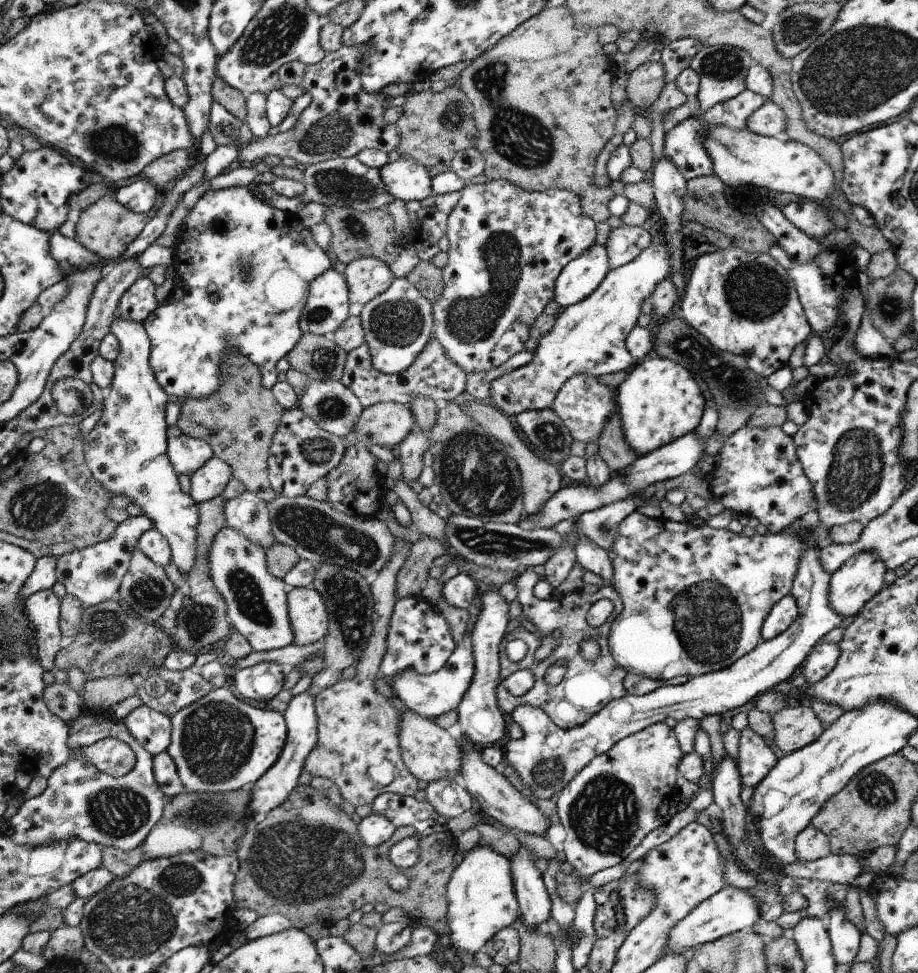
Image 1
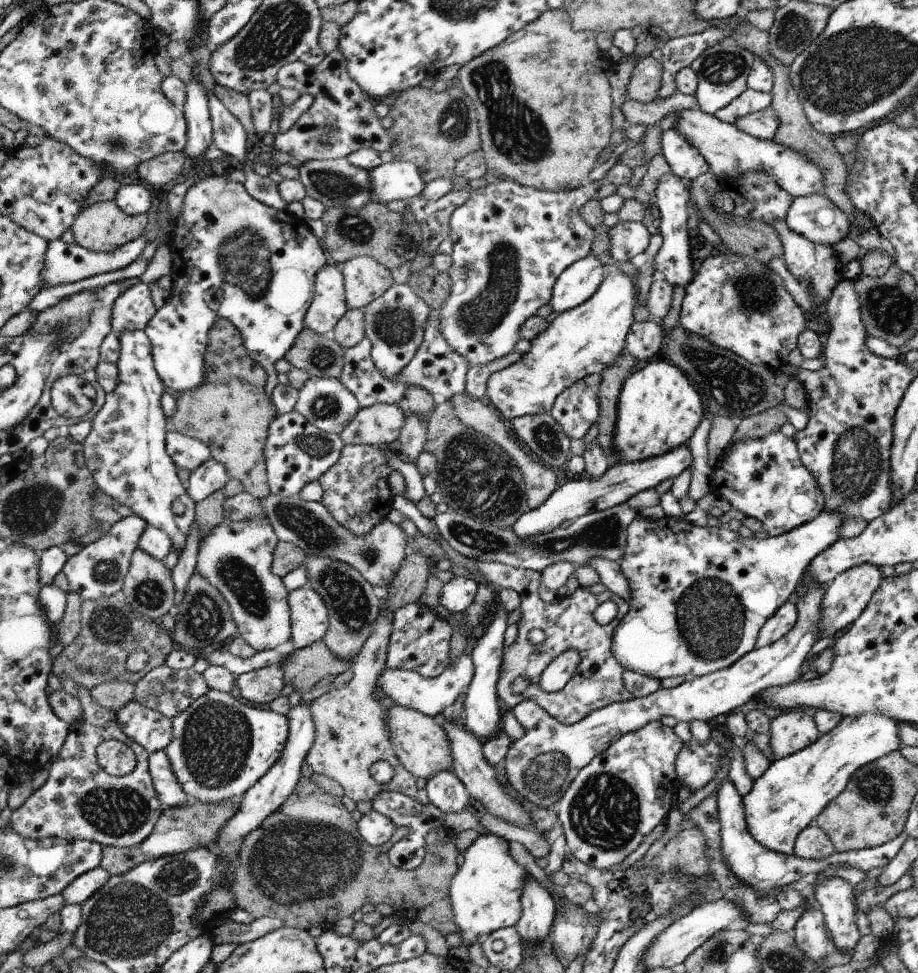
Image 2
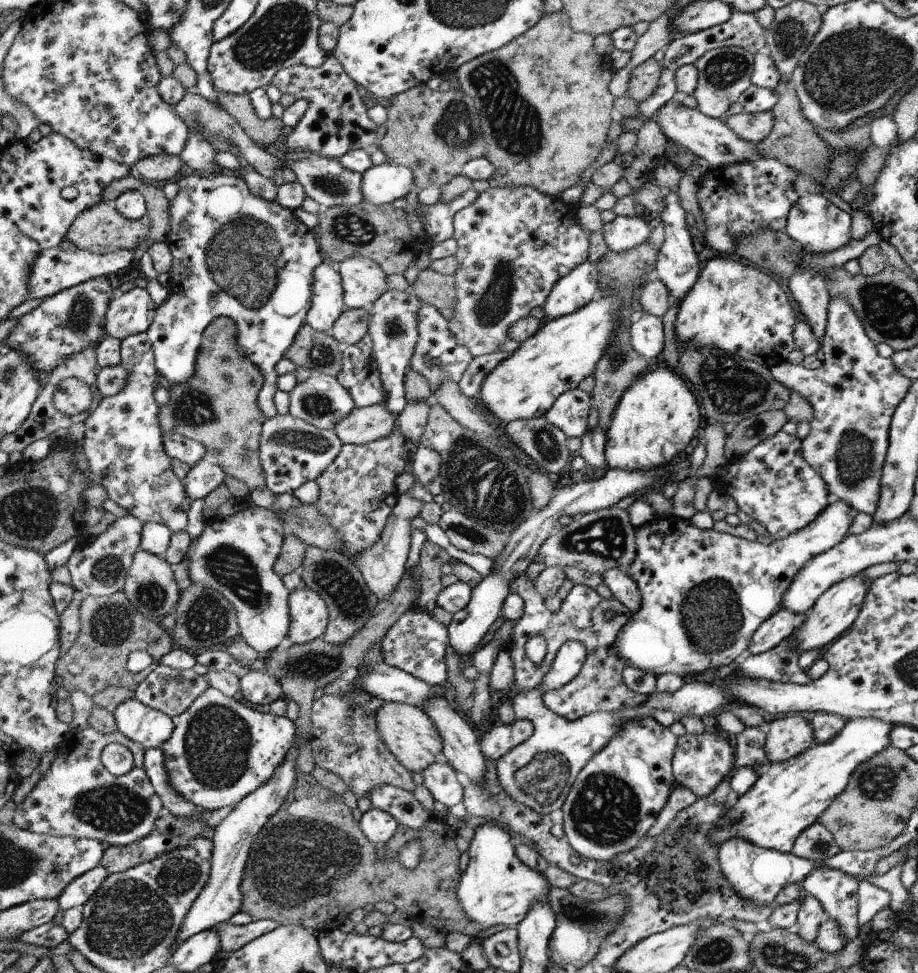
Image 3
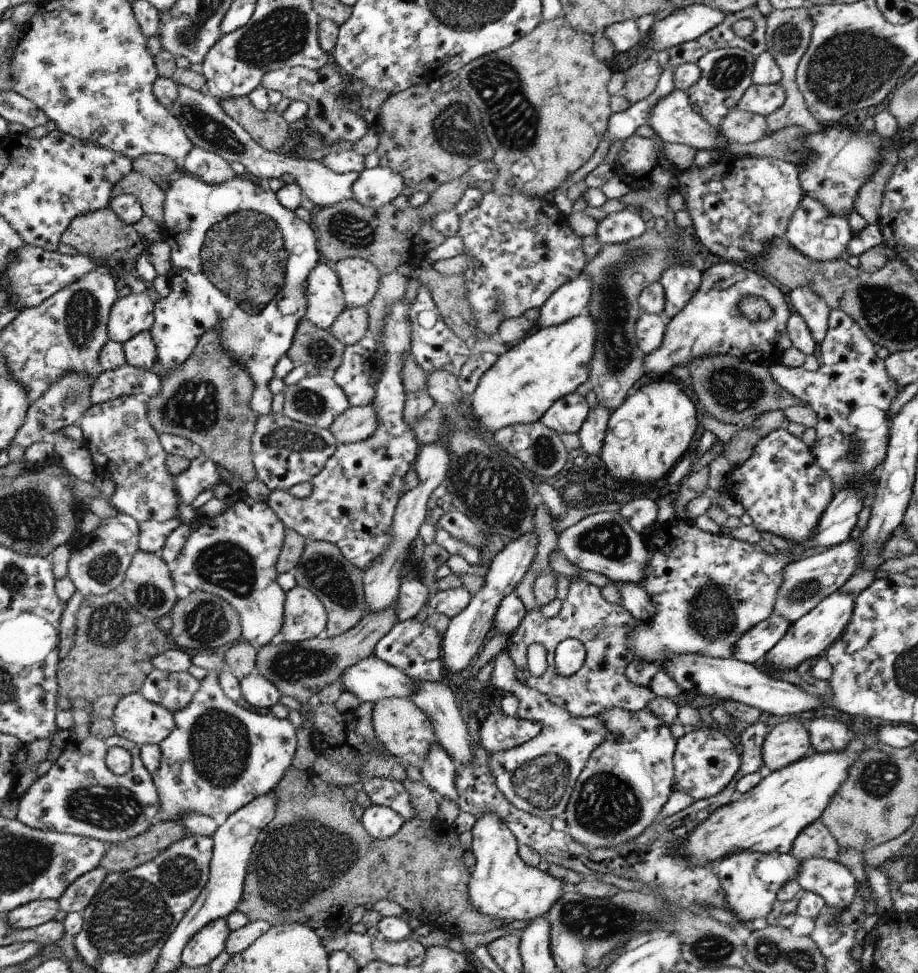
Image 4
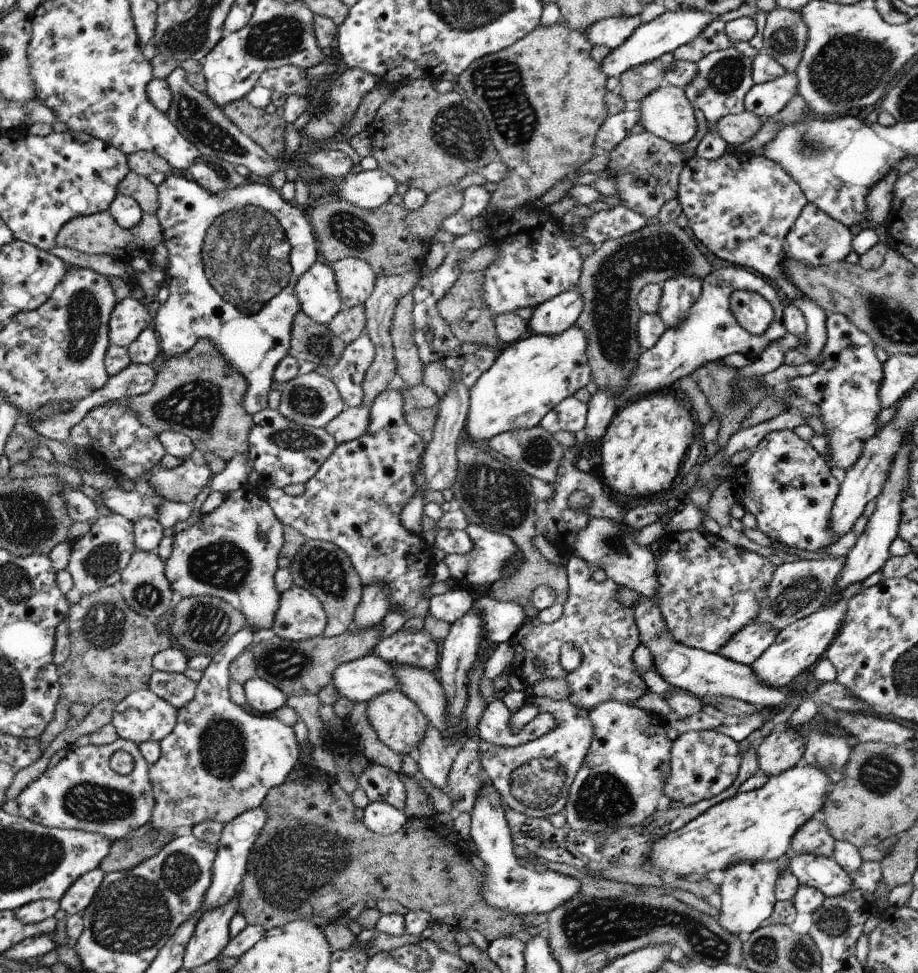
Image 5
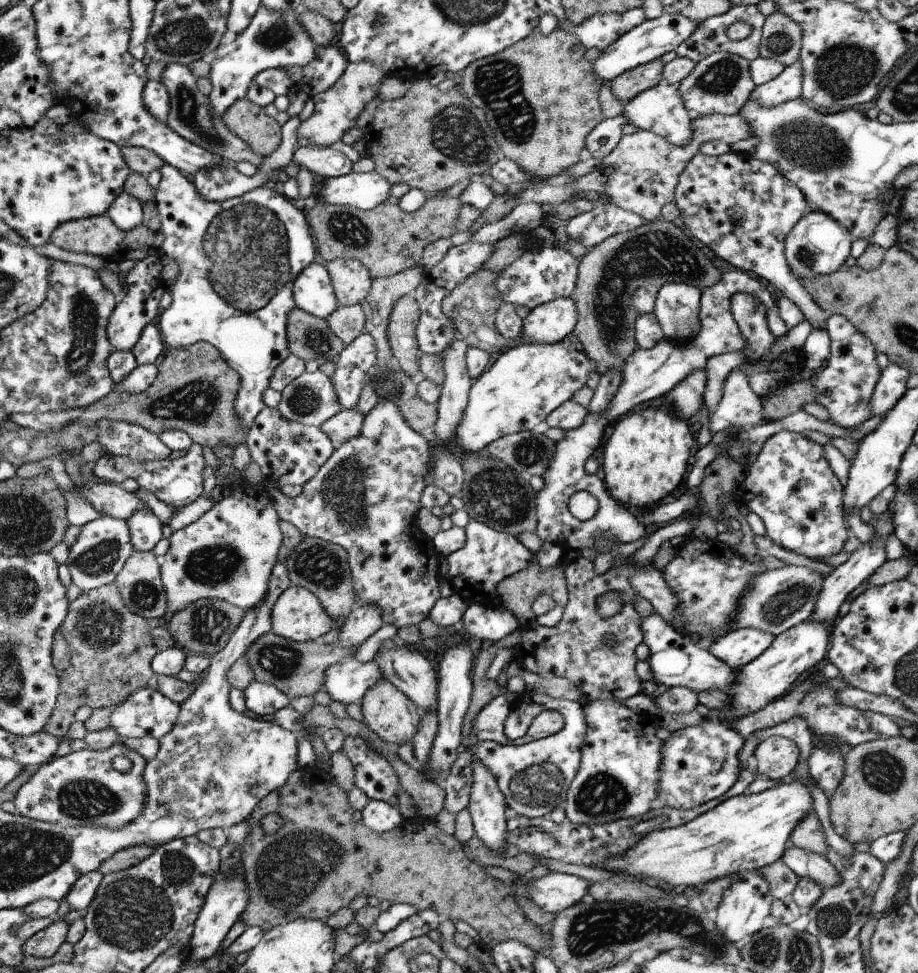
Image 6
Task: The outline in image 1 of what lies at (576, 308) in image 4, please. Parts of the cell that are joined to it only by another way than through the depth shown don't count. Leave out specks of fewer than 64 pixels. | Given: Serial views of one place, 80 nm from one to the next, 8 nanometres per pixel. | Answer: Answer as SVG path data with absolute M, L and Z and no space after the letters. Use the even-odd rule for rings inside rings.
M593 245L563 271L556 282L556 303L561 310L590 297L610 273L606 247Z

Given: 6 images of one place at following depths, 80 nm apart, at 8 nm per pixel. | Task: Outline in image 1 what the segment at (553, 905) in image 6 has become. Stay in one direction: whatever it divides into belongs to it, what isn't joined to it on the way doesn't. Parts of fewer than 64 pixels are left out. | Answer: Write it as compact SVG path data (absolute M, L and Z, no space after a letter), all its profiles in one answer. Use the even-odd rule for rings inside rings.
M476 845L473 849L465 852L462 863L457 865L451 874L447 884L448 913L447 922L450 926L449 936L451 945L461 950L476 954L483 946L495 936L499 930L510 927L519 916L519 901L515 890L515 881L512 874L512 866L509 858L496 852L488 845Z

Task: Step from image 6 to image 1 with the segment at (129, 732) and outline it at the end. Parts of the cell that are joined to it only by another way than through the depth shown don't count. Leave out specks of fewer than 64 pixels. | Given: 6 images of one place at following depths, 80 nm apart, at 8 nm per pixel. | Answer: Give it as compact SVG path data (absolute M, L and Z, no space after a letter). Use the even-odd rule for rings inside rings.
M141 705L122 720L132 736L153 756L170 748L174 720L167 714Z

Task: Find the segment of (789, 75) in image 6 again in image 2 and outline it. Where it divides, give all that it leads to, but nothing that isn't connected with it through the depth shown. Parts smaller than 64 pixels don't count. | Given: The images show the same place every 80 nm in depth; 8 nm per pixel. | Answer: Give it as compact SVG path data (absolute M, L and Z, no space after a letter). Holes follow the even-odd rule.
M747 89L732 100L728 106L720 108L714 112L714 116L724 123L736 122L748 114L753 114L771 106L772 96L770 93L764 93L753 89Z

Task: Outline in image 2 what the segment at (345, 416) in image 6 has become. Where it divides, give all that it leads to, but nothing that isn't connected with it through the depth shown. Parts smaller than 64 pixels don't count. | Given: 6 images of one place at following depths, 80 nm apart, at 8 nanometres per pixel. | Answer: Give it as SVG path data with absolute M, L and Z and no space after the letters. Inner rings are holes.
M377 403L362 408L352 418L340 438L348 445L388 445L397 443L406 415L397 404Z

